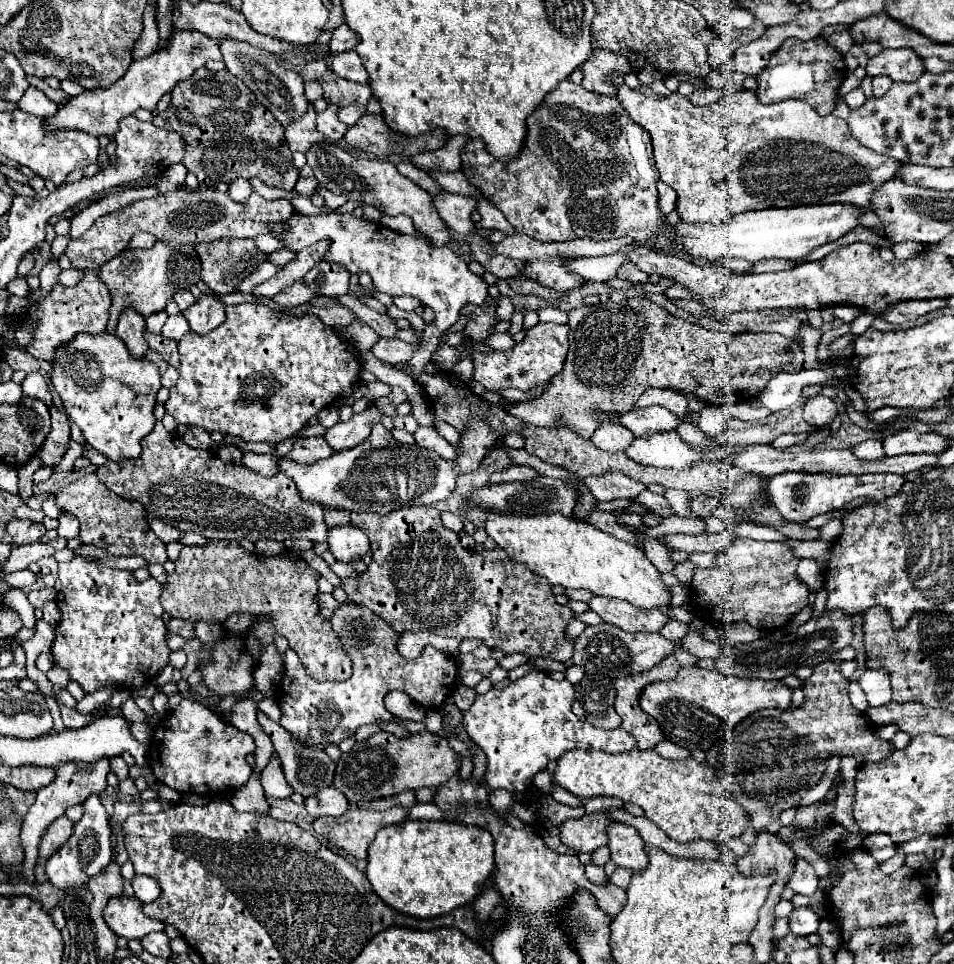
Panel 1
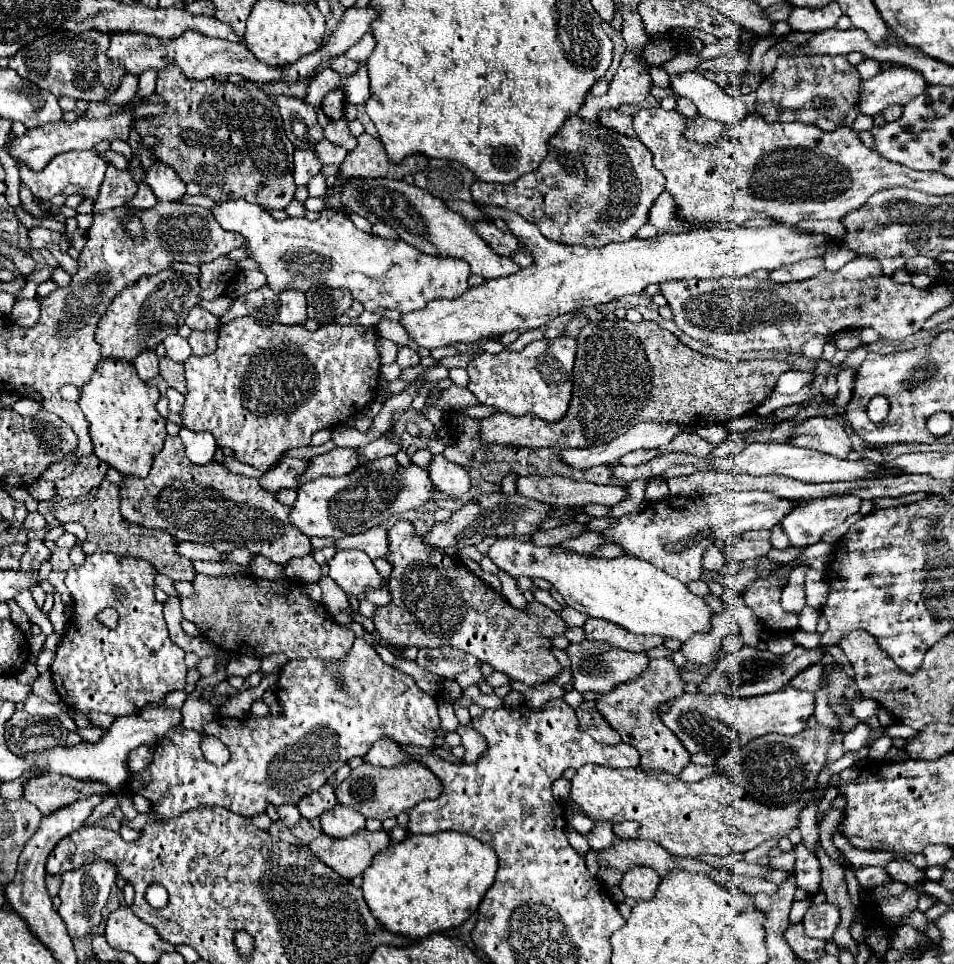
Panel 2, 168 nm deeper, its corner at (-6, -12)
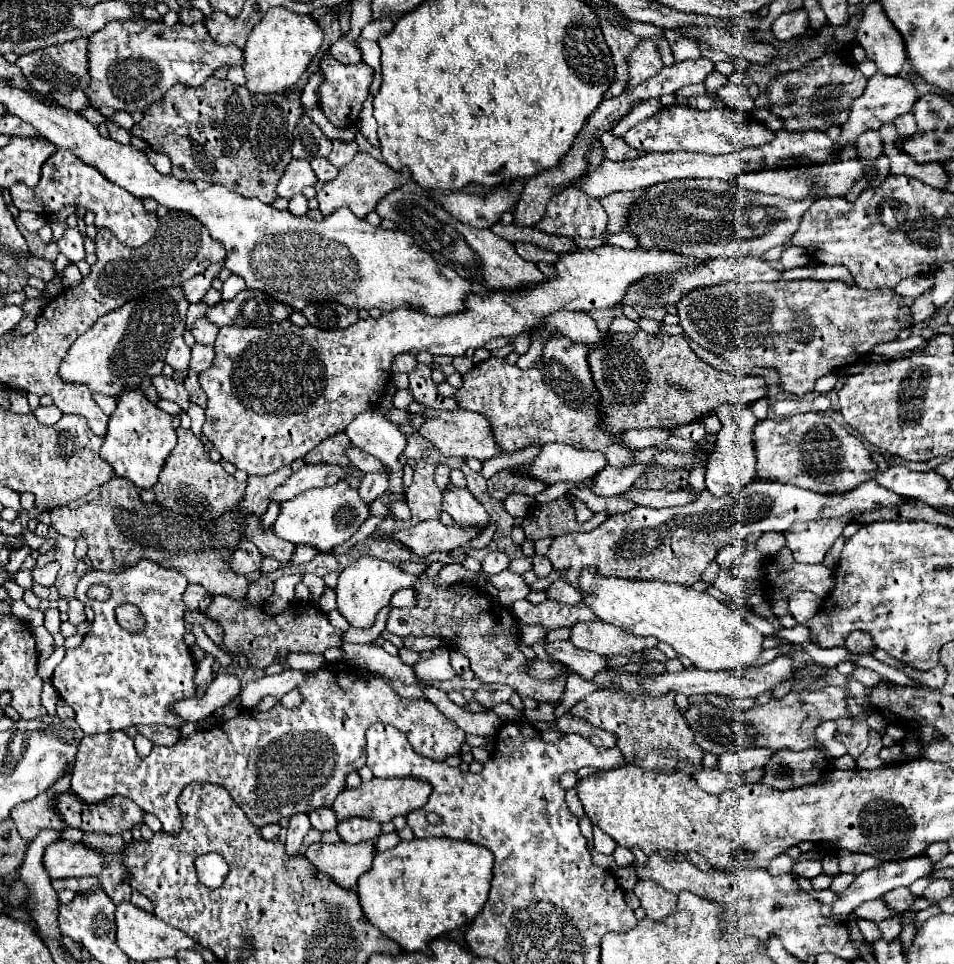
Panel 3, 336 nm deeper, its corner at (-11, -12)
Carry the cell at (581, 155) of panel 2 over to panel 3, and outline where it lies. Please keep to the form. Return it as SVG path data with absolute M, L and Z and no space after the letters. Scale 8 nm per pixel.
M635 189L635 191L619 191L619 193L611 193L607 197L601 199L601 205L605 209L605 213L609 215L609 223L607 223L607 233L605 235L613 235L619 231L625 231L629 217L631 217L631 209L635 205L635 199L643 197L645 189Z

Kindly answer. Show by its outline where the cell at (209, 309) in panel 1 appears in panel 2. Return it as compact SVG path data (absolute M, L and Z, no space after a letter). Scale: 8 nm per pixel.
M192 331L192 335L188 337L188 343L192 347L192 355L210 355L216 349L216 331L210 333L202 333L202 331Z

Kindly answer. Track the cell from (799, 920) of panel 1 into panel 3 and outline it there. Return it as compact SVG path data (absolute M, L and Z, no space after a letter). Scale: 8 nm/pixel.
M911 857L907 861L893 861L885 863L879 869L865 871L855 877L855 881L839 895L839 899L831 905L831 919L847 917L857 905L863 901L879 899L887 891L901 887L901 885L911 885L915 879L929 875L931 873L931 859L927 857Z

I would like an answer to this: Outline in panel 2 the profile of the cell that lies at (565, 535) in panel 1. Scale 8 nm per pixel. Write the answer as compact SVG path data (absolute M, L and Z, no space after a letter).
M496 539L488 557L512 577L526 575L550 581L566 605L588 617L612 621L636 635L660 635L686 643L694 633L708 633L712 629L712 609L702 597L690 593L682 581L636 557L590 559L568 553L562 547L536 547L532 541L518 539Z

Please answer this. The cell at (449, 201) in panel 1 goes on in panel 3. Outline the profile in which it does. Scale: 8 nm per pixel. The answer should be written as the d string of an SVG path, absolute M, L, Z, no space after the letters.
M513 243L515 251L519 257L527 259L527 261L545 261L545 263L555 263L557 261L557 253L553 251L547 251L547 249L541 249L537 245L531 245L531 243Z

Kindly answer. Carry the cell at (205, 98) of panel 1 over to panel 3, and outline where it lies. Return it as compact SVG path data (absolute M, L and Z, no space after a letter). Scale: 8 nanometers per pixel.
M209 77L209 79L207 79L203 85L199 85L199 87L173 85L173 87L165 93L165 97L163 97L161 101L155 101L155 103L151 103L151 105L147 107L145 117L141 119L141 123L135 123L135 125L133 125L131 135L141 137L143 141L147 141L157 153L165 153L165 155L171 159L171 163L173 163L173 175L175 175L177 179L185 179L185 181L199 181L199 179L201 179L201 181L207 181L207 183L213 183L213 185L223 185L223 187L227 187L227 189L231 189L231 191L235 191L235 193L241 193L243 197L257 197L257 199L263 201L263 203L273 203L273 201L279 197L279 195L277 195L277 183L279 183L279 179L283 177L283 173L285 173L285 169L287 169L287 165L289 165L289 161L291 161L291 133L293 133L297 121L301 119L301 115L305 114L311 117L314 123L321 127L321 130L329 139L340 139L344 141L355 139L357 129L340 129L334 127L324 116L319 107L314 107L309 110L305 109L305 107L301 105L301 95L299 95L299 93L293 93L293 95L285 95L285 93L251 93L251 91L247 91L245 85L233 85L231 81L227 81L227 79L217 79L217 77Z

